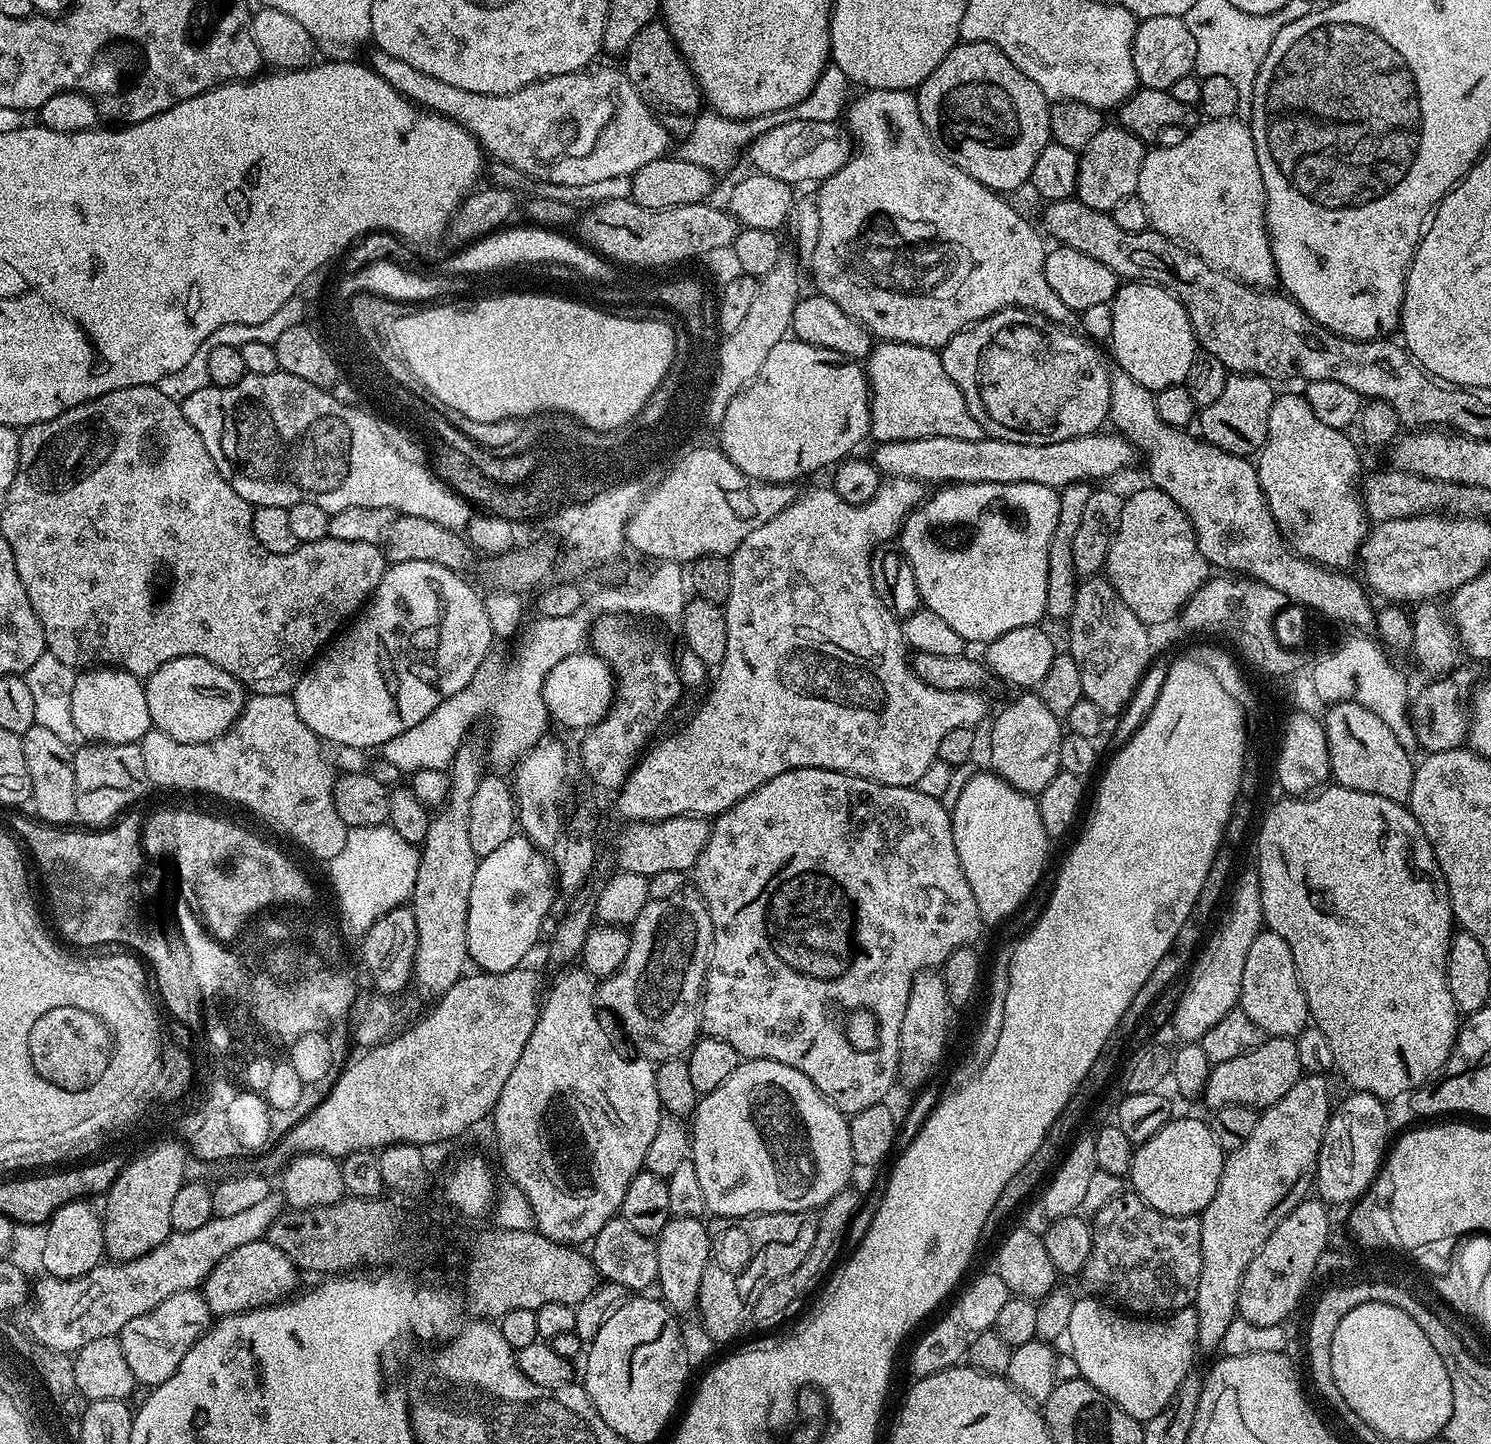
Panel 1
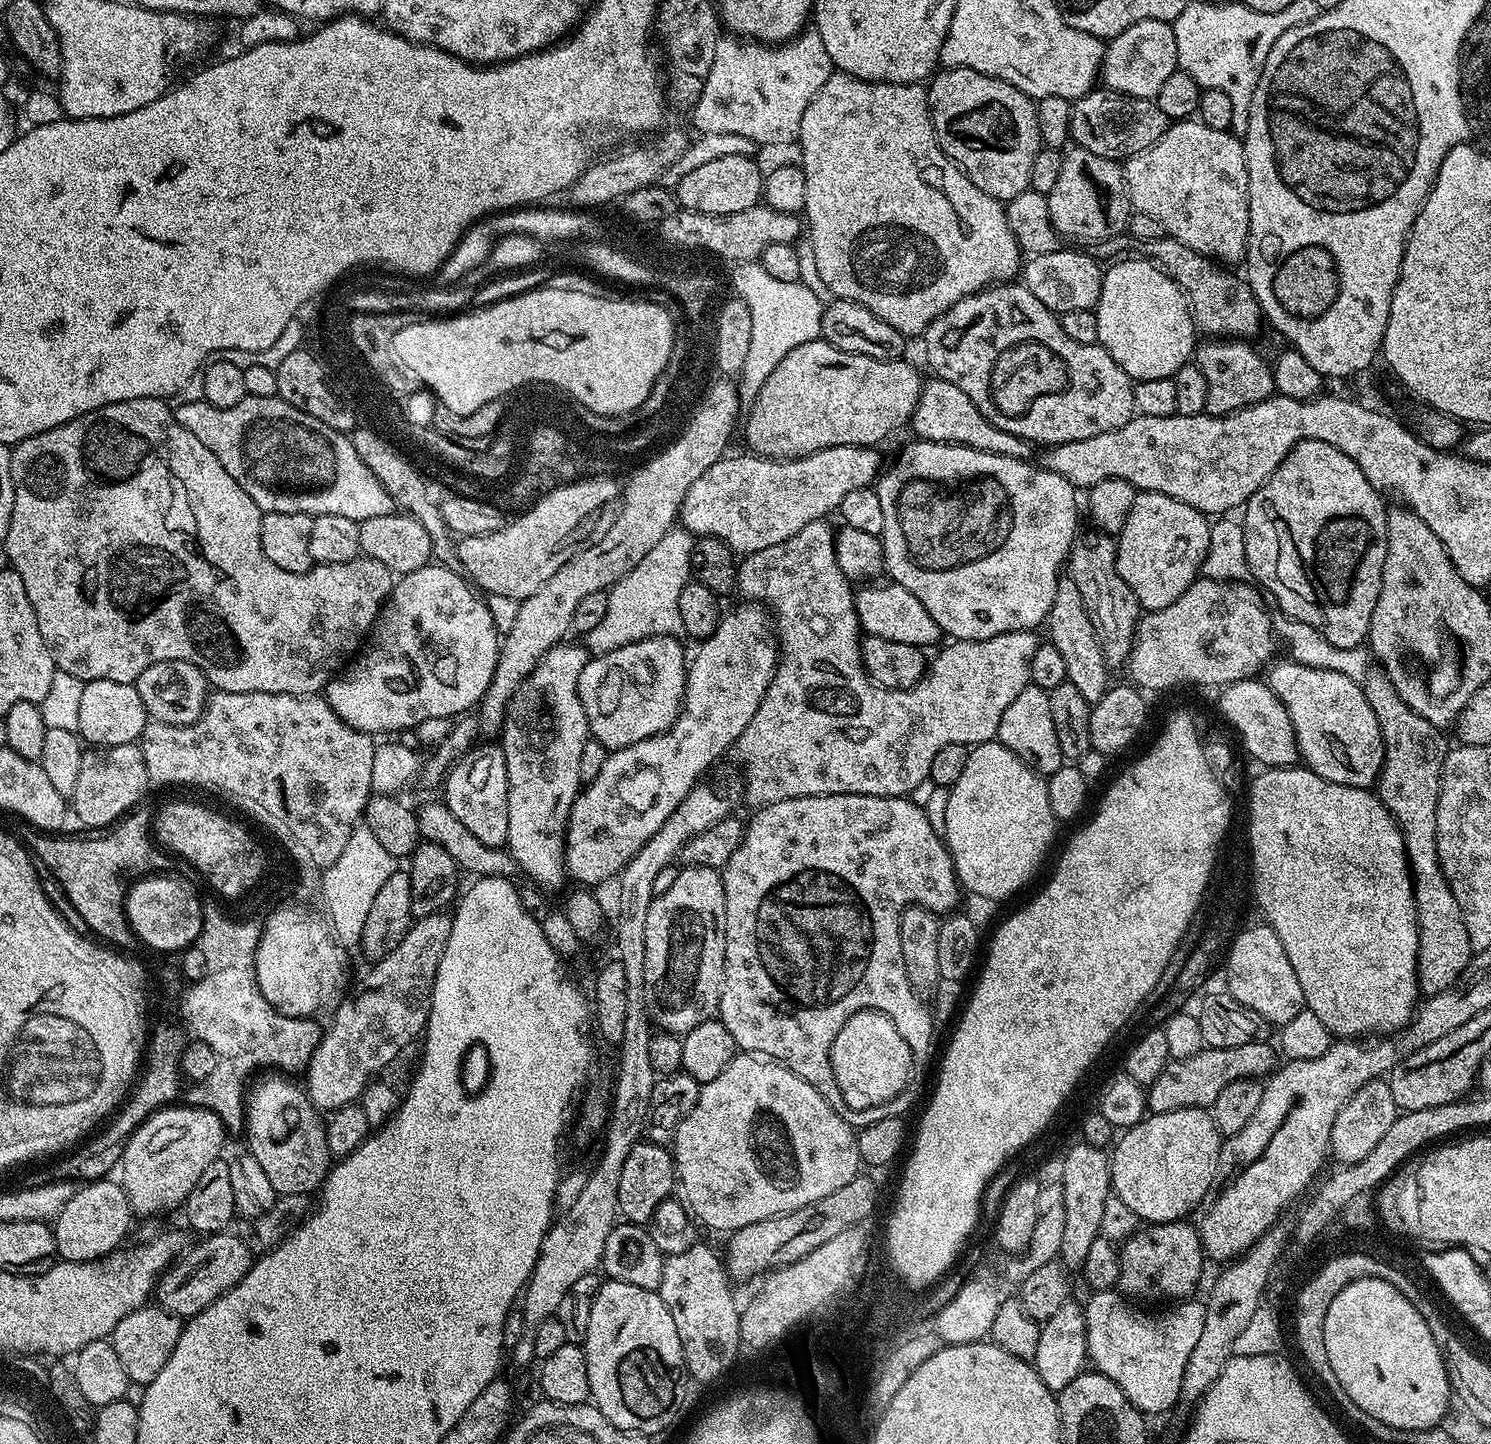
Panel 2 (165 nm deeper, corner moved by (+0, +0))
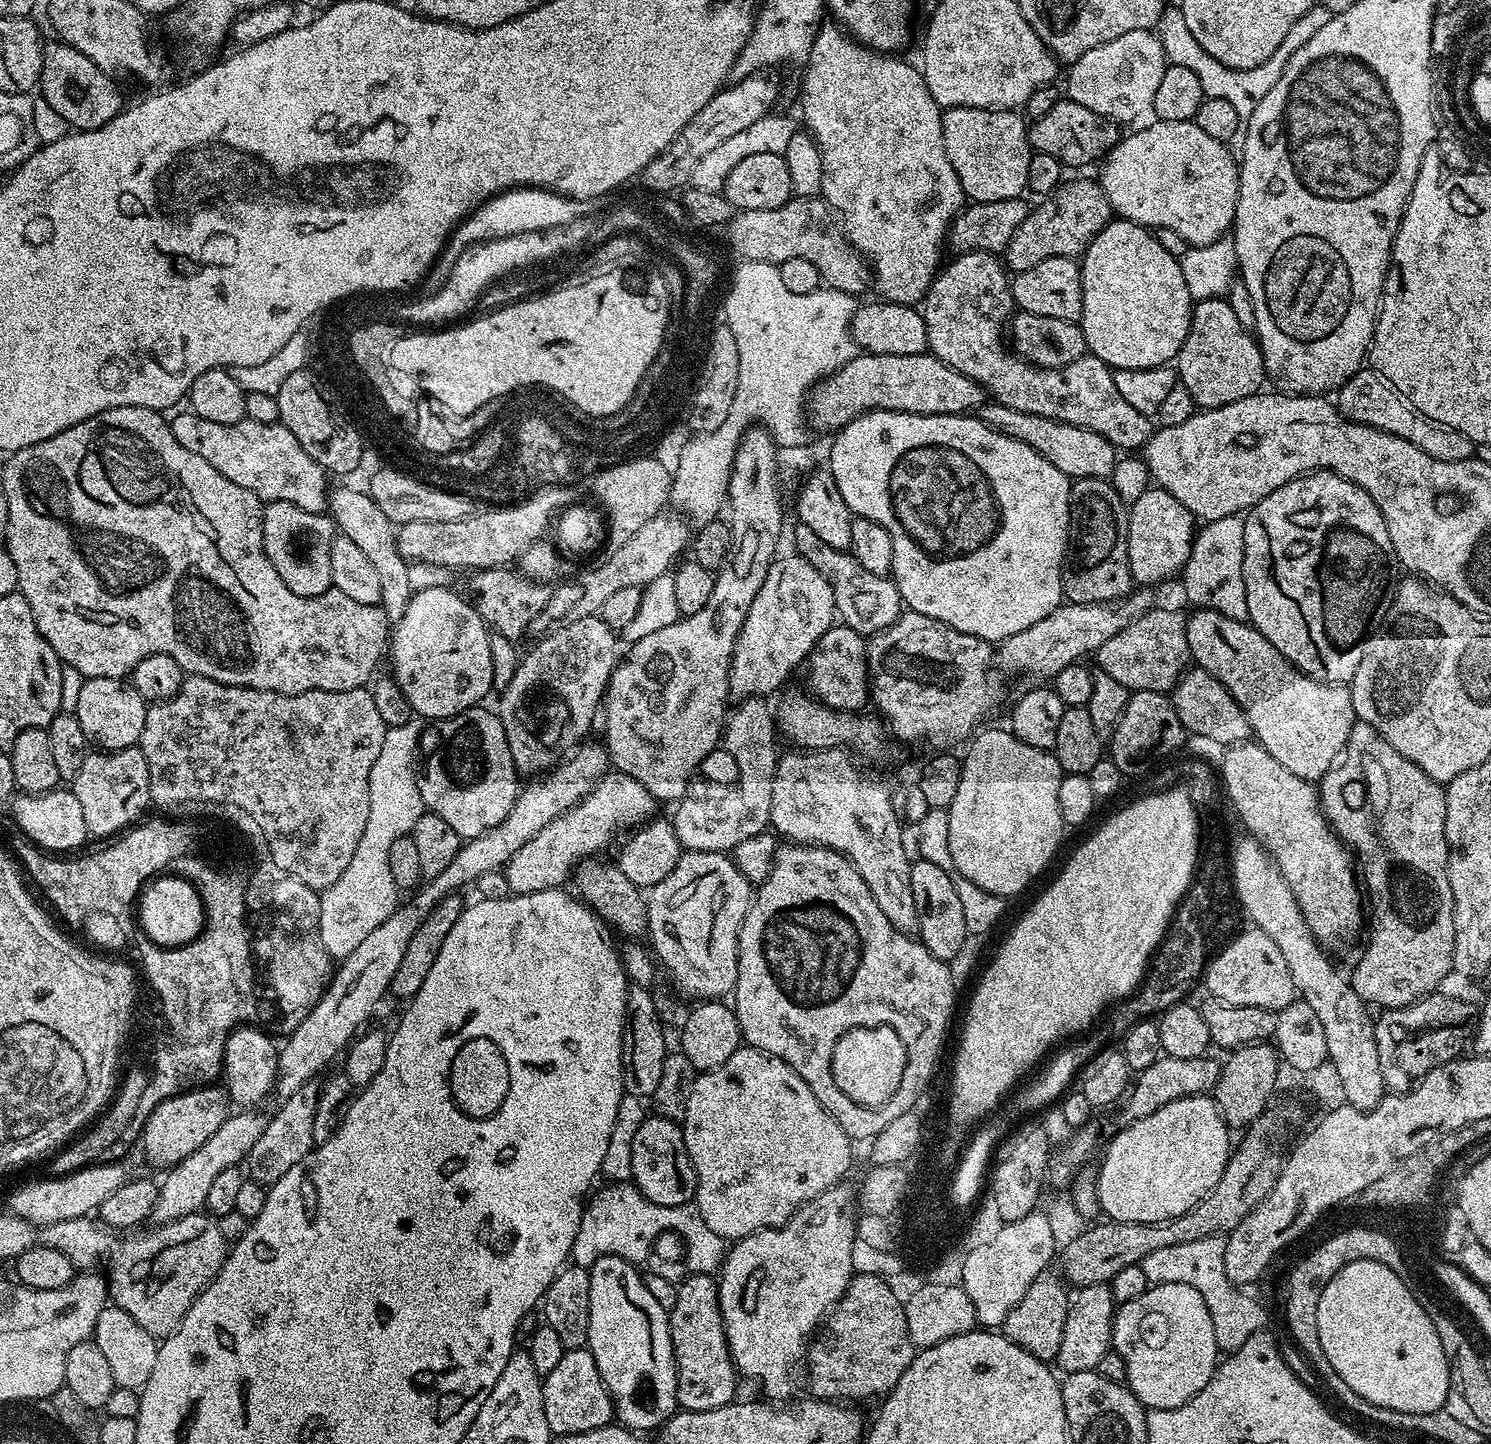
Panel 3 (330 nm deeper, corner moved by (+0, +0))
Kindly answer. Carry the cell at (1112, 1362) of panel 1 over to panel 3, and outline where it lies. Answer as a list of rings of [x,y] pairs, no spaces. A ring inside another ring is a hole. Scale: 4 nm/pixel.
[[[1182,1282],[1154,1284],[1138,1294],[1138,1298],[1116,1309],[1116,1317],[1112,1319],[1112,1348],[1124,1363],[1124,1372],[1128,1375],[1126,1386],[1139,1398],[1145,1409],[1166,1410],[1187,1404],[1216,1372],[1218,1349],[1214,1338],[1214,1322],[1210,1318],[1205,1293],[1200,1293],[1198,1289],[1196,1284]]]

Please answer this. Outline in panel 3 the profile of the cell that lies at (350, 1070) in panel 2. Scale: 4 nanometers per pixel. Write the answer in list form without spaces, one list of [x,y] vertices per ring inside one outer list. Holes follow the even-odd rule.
[[[309,1082],[298,1086],[298,1090],[290,1094],[290,1098],[279,1101],[280,1109],[269,1115],[266,1130],[262,1130],[262,1138],[258,1138],[258,1142],[254,1142],[254,1146],[248,1152],[246,1172],[251,1179],[265,1186],[276,1184],[278,1178],[282,1178],[282,1174],[290,1170],[290,1166],[302,1162],[302,1158],[306,1158],[306,1154],[312,1151],[314,1110],[318,1108],[319,1097],[320,1084]]]

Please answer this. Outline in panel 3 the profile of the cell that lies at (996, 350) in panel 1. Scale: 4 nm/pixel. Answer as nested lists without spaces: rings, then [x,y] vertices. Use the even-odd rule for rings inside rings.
[[[962,252],[953,257],[937,271],[922,301],[928,352],[981,384],[997,404],[1094,430],[1117,450],[1143,449],[1154,431],[1153,421],[1122,398],[1114,386],[1113,369],[1091,354],[1061,368],[1040,368],[1023,360],[1006,347],[1006,325],[1014,315],[1014,305],[1005,265],[990,252]]]

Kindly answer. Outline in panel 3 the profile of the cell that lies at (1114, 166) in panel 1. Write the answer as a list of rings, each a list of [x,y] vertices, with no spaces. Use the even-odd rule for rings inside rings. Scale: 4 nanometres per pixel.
[[[1074,180],[1063,183],[1055,192],[1045,197],[1039,204],[1029,211],[1029,214],[1022,222],[1022,226],[1015,231],[1014,238],[1008,243],[1004,251],[1004,262],[1009,271],[1013,273],[1028,270],[1036,266],[1038,263],[1052,257],[1070,257],[1072,259],[1083,255],[1085,249],[1088,248],[1090,242],[1103,230],[1105,225],[1113,217],[1112,207],[1109,206],[1109,200],[1105,196],[1105,192],[1101,190],[1097,181],[1090,180]]]

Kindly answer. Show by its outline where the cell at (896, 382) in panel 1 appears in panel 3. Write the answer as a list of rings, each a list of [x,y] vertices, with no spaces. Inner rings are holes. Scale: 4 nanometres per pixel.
[[[985,402],[978,409],[980,421],[1002,434],[1006,438],[1014,438],[1018,442],[1026,442],[1030,450],[1038,450],[1050,466],[1058,466],[1062,474],[1072,480],[1082,478],[1111,477],[1118,459],[1118,450],[1102,434],[1094,434],[1094,430],[1086,430],[1082,426],[1070,426],[1066,422],[1058,422],[1054,418],[1042,418],[1042,414],[1026,414],[1022,410],[1014,410],[1005,404]]]

